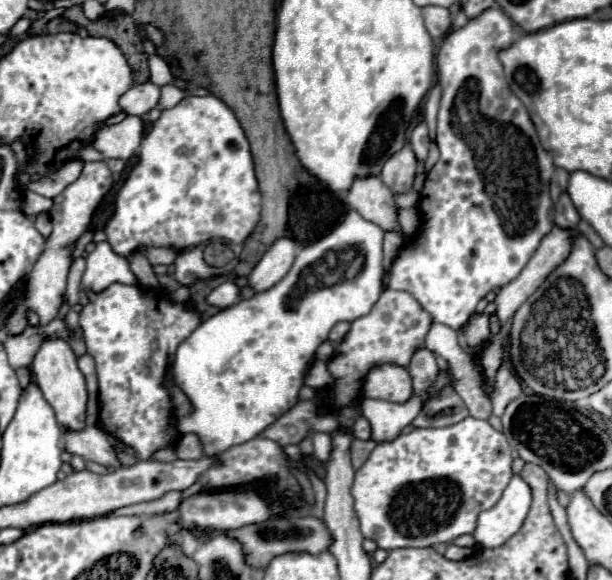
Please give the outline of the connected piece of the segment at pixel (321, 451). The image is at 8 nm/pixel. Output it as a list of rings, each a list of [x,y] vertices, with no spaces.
[[[313,434],[311,436],[313,440],[313,446],[315,446],[315,456],[321,460],[321,462],[327,462],[327,454],[331,452],[331,436],[329,434]]]

